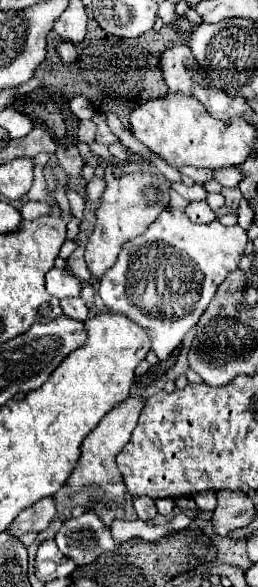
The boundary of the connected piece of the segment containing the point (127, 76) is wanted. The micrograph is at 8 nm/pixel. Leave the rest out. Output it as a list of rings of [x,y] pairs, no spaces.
[[[93,20],[89,22],[89,32],[83,42],[77,44],[77,60],[69,66],[57,60],[55,48],[59,44],[59,36],[51,30],[47,36],[47,58],[35,70],[35,78],[41,80],[43,90],[65,100],[71,100],[77,94],[89,98],[97,112],[113,112],[119,116],[125,128],[129,128],[129,112],[135,110],[149,98],[167,96],[169,88],[161,70],[161,52],[165,52],[173,44],[187,44],[189,32],[177,30],[173,24],[165,24],[159,32],[149,30],[137,38],[117,38],[103,32]]]

